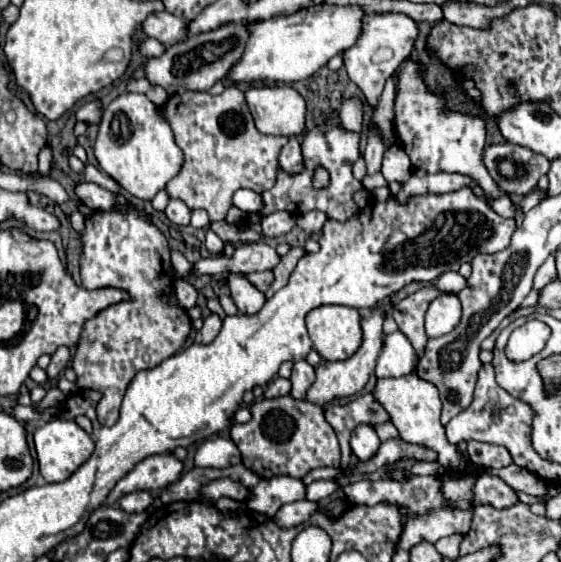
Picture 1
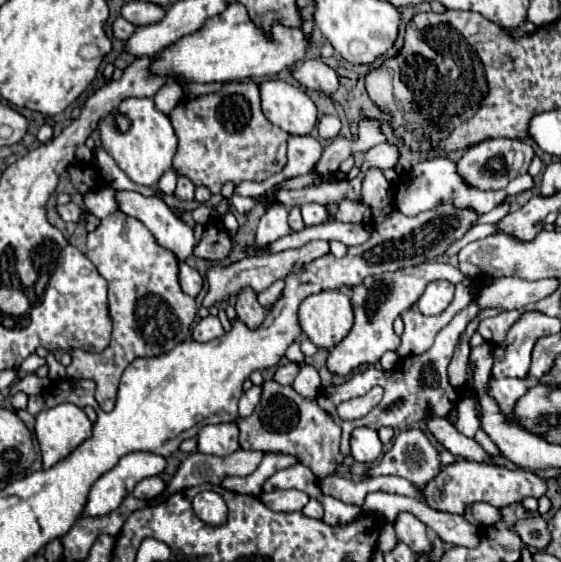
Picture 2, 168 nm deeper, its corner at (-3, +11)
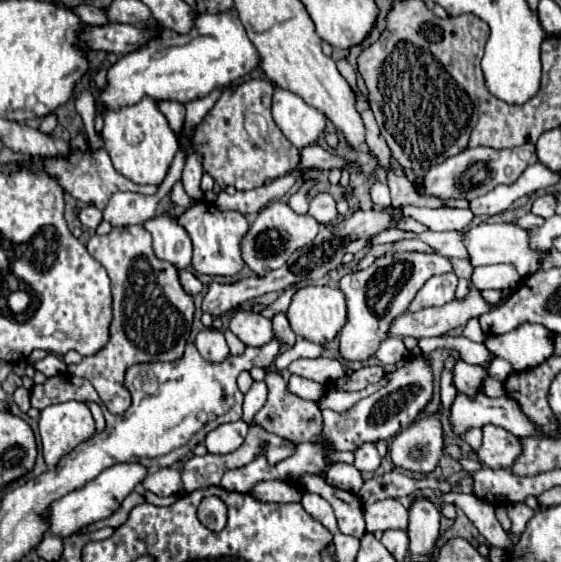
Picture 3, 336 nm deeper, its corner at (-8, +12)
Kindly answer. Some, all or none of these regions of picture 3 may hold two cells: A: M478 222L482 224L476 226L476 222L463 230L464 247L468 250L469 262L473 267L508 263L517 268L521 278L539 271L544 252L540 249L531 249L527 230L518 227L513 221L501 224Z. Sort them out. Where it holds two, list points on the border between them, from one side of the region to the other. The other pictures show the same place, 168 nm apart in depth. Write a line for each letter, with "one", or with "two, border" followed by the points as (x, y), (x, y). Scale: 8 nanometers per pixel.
A: one

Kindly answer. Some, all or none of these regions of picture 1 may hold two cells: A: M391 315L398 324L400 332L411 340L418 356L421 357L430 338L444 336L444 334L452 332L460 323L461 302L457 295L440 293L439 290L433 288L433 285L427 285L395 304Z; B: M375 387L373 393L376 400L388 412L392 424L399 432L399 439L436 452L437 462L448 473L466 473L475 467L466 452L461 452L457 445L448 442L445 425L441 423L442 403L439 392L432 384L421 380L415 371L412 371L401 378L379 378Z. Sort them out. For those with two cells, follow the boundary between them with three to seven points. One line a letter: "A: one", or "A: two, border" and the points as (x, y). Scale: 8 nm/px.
A: two, border (440, 295), (425, 309), (423, 326), (425, 334), (429, 338)
B: one

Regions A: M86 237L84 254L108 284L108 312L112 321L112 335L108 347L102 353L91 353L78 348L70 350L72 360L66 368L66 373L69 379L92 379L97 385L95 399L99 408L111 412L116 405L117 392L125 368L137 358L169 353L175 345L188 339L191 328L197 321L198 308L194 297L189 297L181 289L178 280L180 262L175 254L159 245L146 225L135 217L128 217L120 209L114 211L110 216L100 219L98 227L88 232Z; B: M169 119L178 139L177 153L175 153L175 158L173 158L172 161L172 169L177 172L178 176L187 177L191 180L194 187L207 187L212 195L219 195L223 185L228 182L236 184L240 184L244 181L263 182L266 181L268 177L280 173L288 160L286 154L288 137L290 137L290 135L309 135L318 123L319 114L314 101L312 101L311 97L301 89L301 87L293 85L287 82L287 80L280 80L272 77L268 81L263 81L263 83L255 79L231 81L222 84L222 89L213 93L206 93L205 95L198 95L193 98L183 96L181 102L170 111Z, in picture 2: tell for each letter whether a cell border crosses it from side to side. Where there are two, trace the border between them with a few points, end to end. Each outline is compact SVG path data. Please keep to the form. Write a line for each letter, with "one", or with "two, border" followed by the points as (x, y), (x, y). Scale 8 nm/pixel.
A: one
B: two, border (259, 82), (261, 111), (274, 124), (290, 134)

